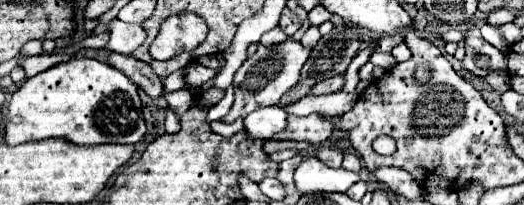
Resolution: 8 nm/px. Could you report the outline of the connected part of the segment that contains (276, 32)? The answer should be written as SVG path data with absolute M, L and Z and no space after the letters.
M275 26L273 30L269 30L263 38L261 38L261 44L265 44L265 46L275 46L275 44L279 44L279 42L283 42L287 36Z

